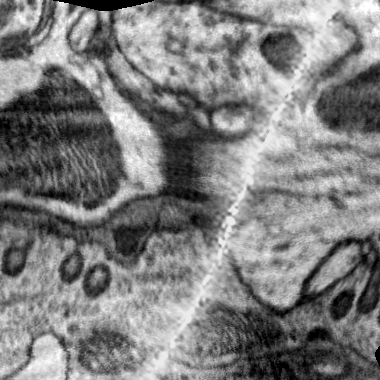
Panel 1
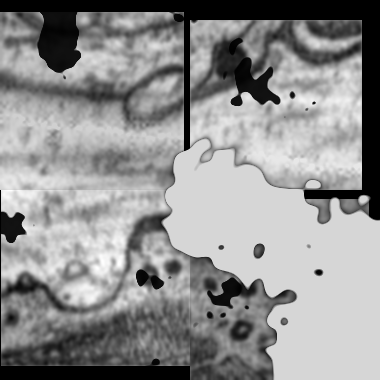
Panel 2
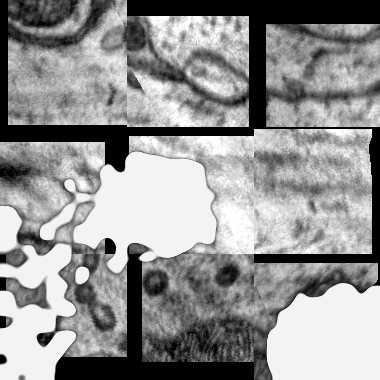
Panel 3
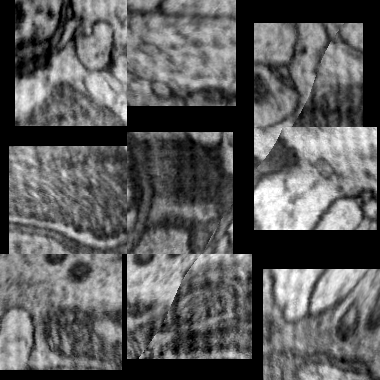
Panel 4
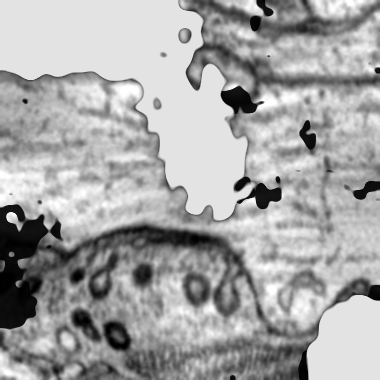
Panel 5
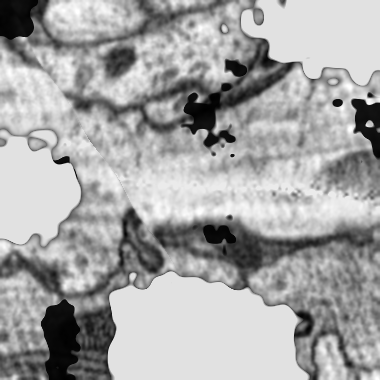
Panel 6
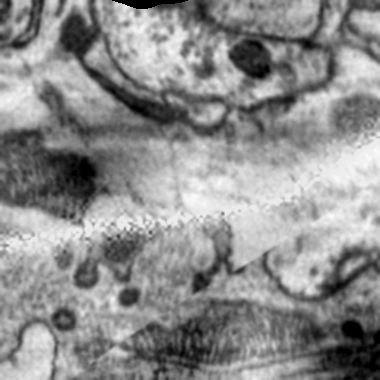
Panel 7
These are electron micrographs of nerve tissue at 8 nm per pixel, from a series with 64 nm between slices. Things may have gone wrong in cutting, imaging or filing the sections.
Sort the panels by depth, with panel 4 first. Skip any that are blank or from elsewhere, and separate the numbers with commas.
4, 1, 7, 6, 3, 2, 5

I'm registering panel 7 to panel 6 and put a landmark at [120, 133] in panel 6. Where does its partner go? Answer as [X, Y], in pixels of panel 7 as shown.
[251, 130]

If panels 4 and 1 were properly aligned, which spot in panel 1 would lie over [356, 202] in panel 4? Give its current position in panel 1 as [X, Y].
[361, 240]

